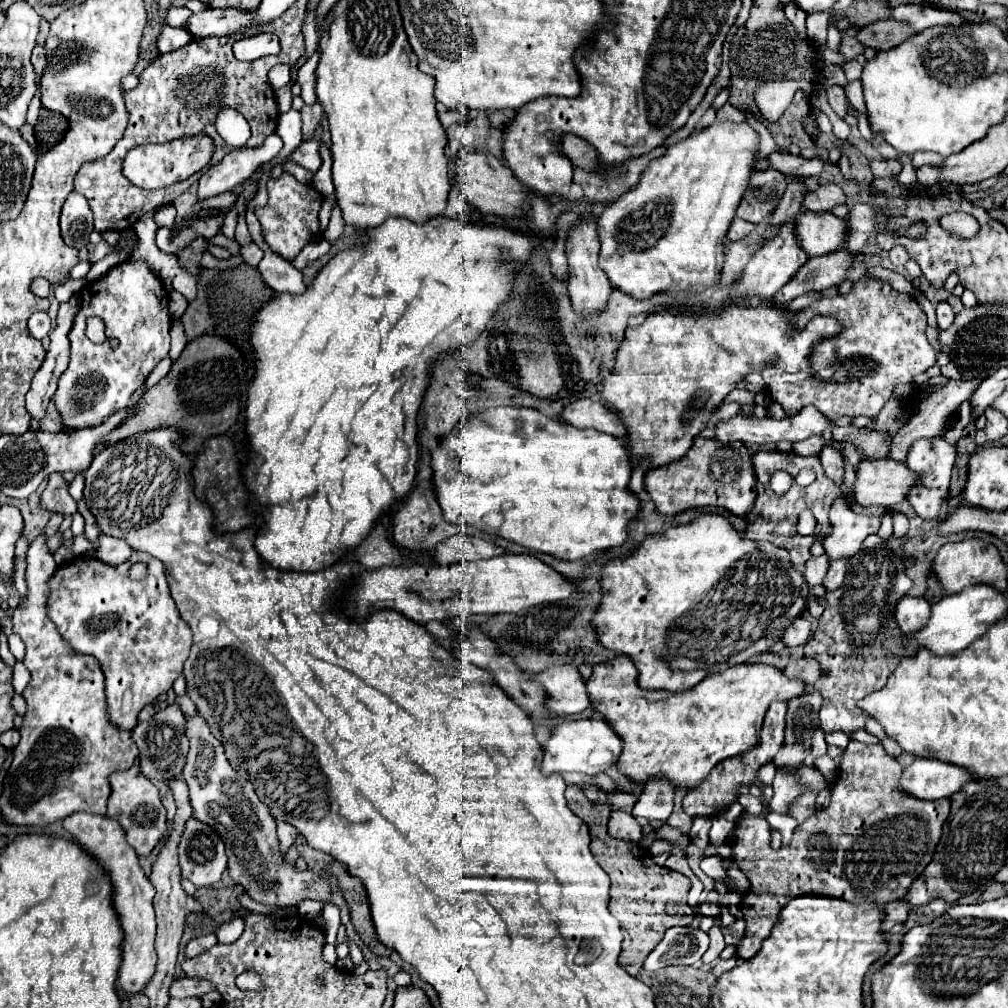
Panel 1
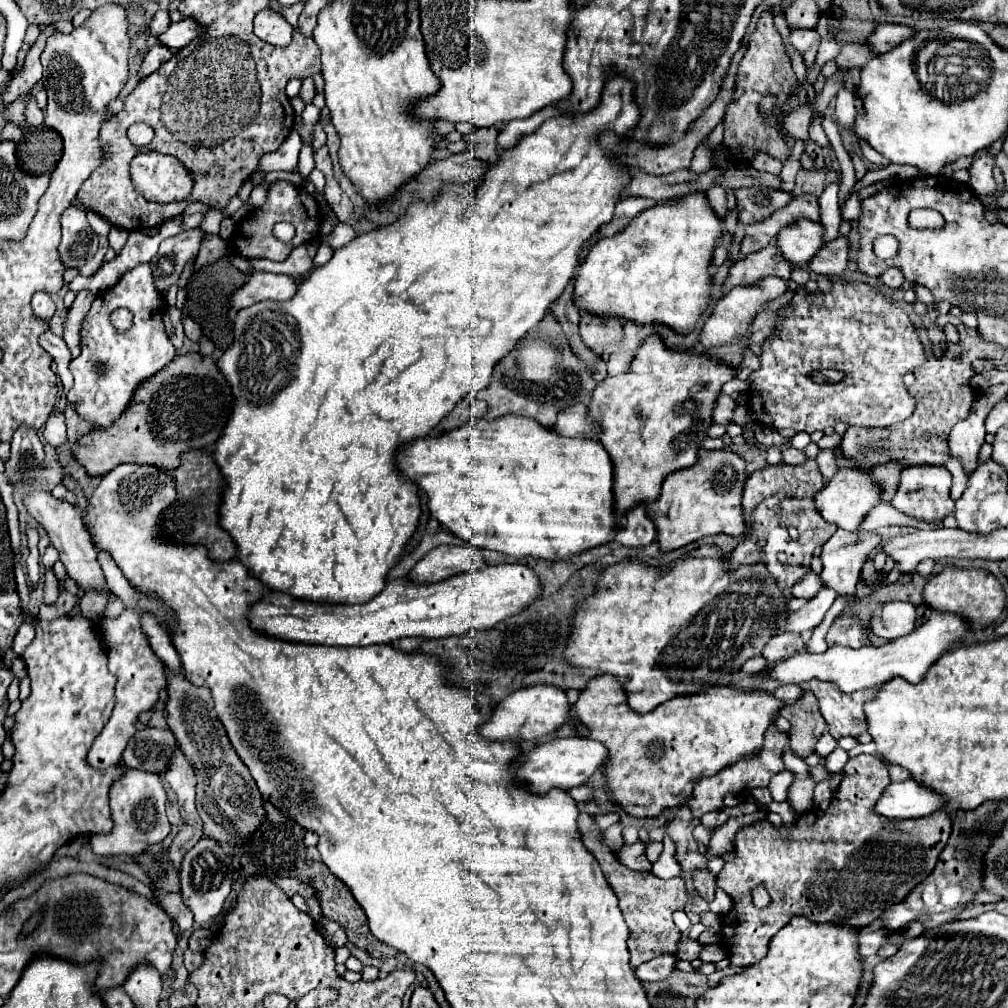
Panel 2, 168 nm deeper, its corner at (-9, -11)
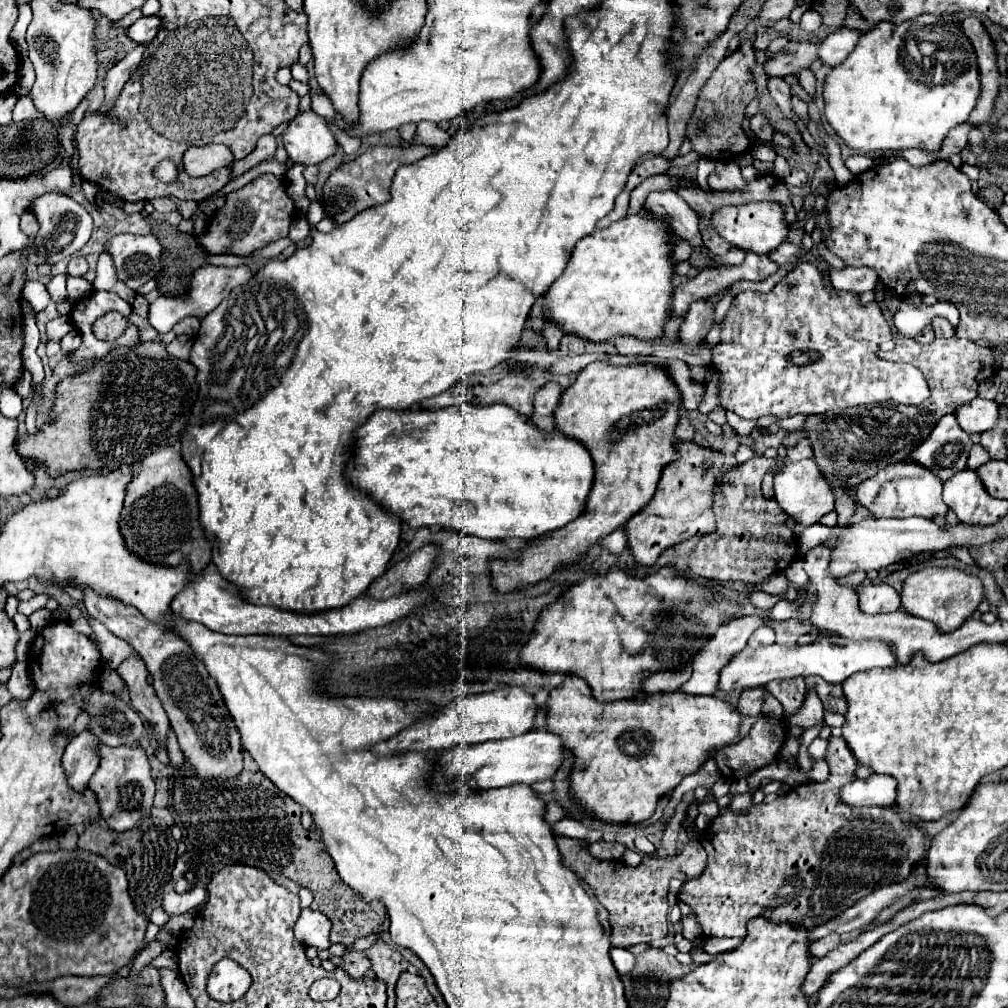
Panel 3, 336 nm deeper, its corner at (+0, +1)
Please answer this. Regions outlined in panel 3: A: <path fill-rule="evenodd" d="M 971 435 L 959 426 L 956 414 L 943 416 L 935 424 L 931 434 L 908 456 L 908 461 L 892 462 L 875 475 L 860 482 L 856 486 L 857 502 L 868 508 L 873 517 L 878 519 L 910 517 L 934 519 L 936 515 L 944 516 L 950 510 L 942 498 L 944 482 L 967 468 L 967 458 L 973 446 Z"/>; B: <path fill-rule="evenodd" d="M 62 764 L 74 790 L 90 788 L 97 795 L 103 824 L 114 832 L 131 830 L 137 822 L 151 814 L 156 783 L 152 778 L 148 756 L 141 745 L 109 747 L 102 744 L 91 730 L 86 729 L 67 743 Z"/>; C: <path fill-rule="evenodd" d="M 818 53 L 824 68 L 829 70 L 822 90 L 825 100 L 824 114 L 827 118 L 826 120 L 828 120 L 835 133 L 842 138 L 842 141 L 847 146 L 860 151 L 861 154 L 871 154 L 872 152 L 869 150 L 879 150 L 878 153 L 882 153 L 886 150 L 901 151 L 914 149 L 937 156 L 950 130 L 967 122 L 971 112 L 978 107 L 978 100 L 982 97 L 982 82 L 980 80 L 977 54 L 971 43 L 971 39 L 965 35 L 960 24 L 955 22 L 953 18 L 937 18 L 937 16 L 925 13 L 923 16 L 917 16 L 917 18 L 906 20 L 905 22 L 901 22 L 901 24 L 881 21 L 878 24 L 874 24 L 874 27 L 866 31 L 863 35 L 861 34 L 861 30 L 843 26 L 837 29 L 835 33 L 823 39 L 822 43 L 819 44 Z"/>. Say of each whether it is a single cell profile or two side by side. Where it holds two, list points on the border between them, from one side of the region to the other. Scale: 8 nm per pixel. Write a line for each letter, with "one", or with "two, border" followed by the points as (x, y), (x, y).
A: two, border (908, 459), (910, 458), (925, 465), (943, 482)
B: two, border (101, 743), (98, 746), (99, 762), (88, 780), (88, 787)
C: two, border (861, 34), (857, 44), (848, 56), (837, 66), (829, 70)

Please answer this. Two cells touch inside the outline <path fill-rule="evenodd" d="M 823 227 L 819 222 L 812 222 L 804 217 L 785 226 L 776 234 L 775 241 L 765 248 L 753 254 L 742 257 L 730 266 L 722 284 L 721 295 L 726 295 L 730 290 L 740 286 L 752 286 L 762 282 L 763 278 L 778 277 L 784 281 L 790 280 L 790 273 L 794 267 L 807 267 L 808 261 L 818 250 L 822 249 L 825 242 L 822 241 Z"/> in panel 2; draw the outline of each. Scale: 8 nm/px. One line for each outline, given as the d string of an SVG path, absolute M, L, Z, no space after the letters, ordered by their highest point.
M801 217L780 230L774 243L788 263L794 267L807 267L810 258L825 244L822 234L822 224Z
M770 243L762 250L732 263L722 284L721 295L728 294L736 287L756 285L767 277L778 277L788 281L793 268L794 266L779 254L775 243Z

